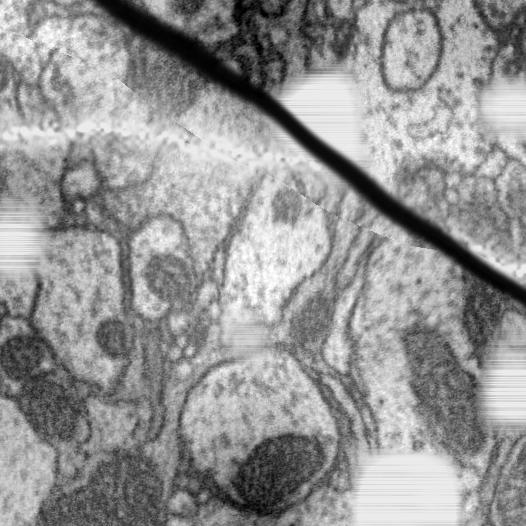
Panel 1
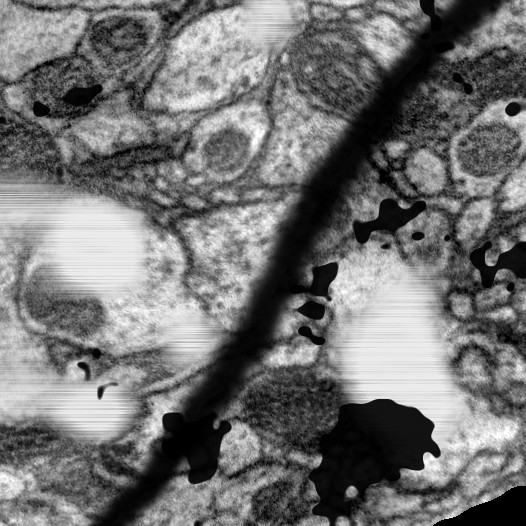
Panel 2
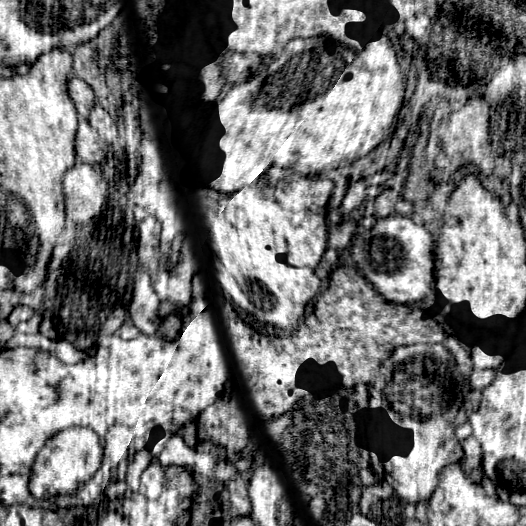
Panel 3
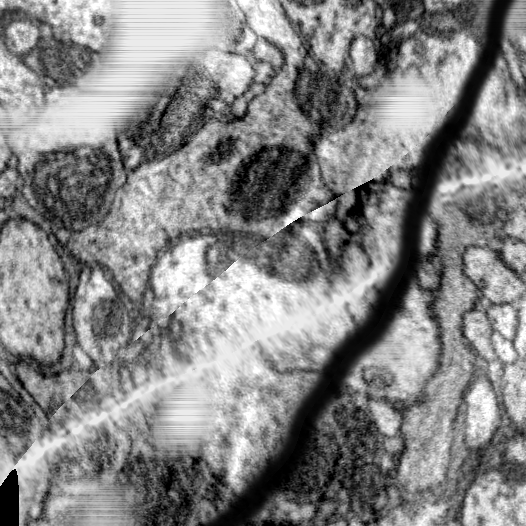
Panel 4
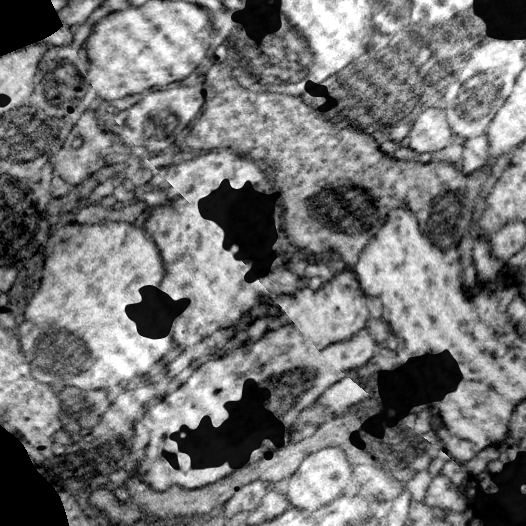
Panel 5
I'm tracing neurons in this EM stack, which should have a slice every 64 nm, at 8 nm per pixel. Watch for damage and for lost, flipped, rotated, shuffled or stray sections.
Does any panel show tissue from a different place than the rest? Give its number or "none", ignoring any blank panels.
none

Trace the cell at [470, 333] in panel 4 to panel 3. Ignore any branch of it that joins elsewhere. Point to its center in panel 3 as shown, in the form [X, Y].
[102, 121]

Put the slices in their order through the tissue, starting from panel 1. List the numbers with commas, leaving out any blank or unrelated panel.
1, 3, 2, 5, 4

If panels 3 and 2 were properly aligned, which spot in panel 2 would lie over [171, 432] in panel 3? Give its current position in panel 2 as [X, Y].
[447, 290]

